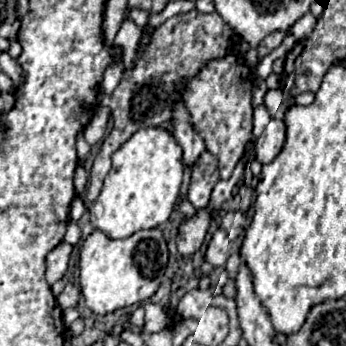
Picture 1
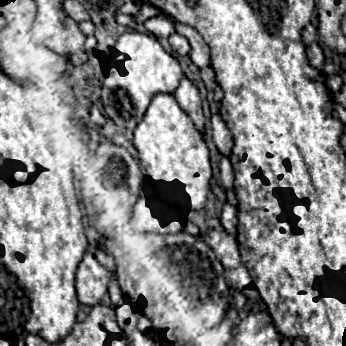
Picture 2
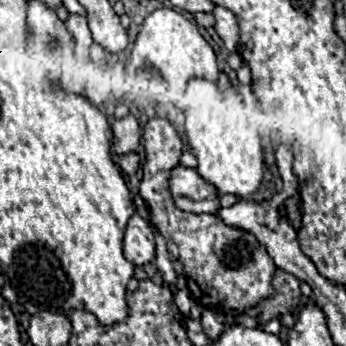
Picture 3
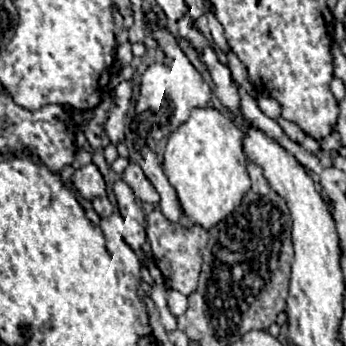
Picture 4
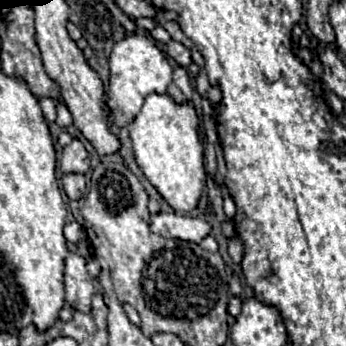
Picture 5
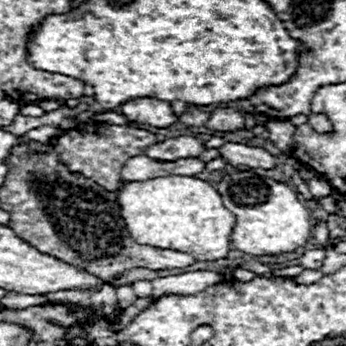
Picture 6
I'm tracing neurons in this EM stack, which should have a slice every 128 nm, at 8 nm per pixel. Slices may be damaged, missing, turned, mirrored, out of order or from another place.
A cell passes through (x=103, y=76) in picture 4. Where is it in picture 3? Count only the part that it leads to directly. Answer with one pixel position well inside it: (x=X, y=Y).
(x=45, y=28)

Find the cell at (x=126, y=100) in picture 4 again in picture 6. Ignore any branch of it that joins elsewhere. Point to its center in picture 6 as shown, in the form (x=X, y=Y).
(x=237, y=155)

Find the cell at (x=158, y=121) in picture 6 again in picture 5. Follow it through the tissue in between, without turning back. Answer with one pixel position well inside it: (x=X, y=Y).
(x=79, y=286)

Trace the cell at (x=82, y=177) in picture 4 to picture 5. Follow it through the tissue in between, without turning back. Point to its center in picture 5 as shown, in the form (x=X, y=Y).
(x=76, y=159)

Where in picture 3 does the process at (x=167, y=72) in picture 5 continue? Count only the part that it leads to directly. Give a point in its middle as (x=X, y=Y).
(x=169, y=49)

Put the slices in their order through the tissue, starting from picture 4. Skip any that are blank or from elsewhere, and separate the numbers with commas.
4, 6, 1, 3, 2, 5

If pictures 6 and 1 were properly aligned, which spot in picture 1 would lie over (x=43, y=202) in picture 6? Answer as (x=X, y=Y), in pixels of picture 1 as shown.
(x=189, y=50)

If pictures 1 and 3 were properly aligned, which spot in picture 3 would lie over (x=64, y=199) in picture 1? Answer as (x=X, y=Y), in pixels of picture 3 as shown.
(x=255, y=86)

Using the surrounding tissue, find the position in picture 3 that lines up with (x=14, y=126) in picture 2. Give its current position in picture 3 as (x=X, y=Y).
(x=58, y=91)

